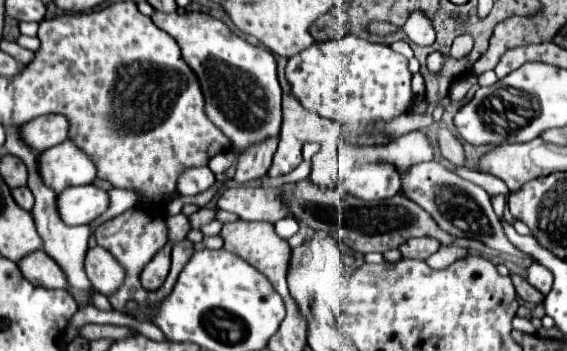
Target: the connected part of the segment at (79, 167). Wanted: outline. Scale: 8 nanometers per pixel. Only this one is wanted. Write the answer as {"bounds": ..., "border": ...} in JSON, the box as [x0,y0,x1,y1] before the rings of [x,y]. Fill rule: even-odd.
{"bounds":[39,139,97,193],"border":[[[69,139],[41,153],[39,171],[45,185],[57,193],[71,185],[89,185],[97,179],[95,161]]]}

